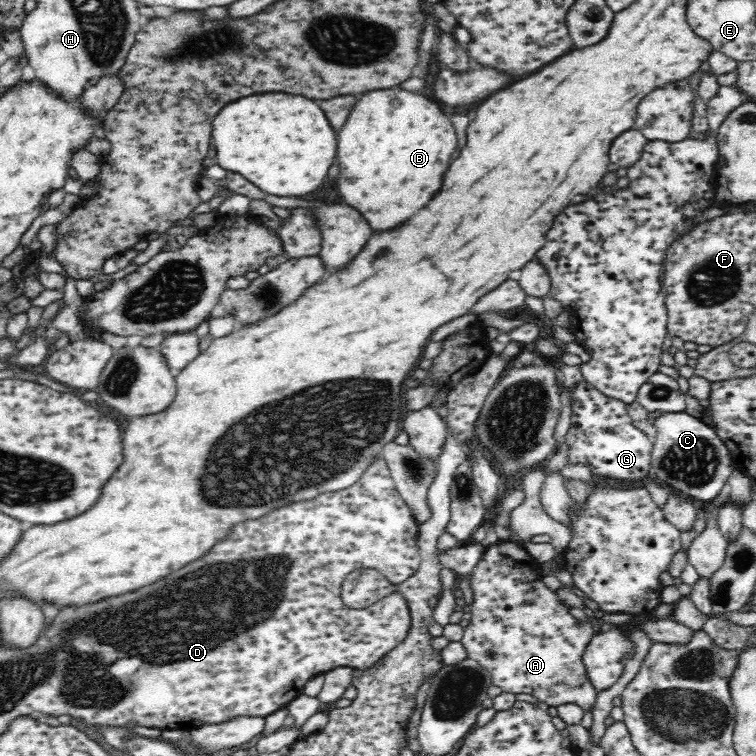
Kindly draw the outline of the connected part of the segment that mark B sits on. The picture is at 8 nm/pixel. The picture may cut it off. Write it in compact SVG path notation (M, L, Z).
M396 88L370 92L358 102L348 124L338 134L338 164L342 166L336 186L344 205L364 216L374 234L388 232L404 226L414 214L426 208L434 196L438 196L456 152L458 139L455 128L434 101L418 93L402 92Z

